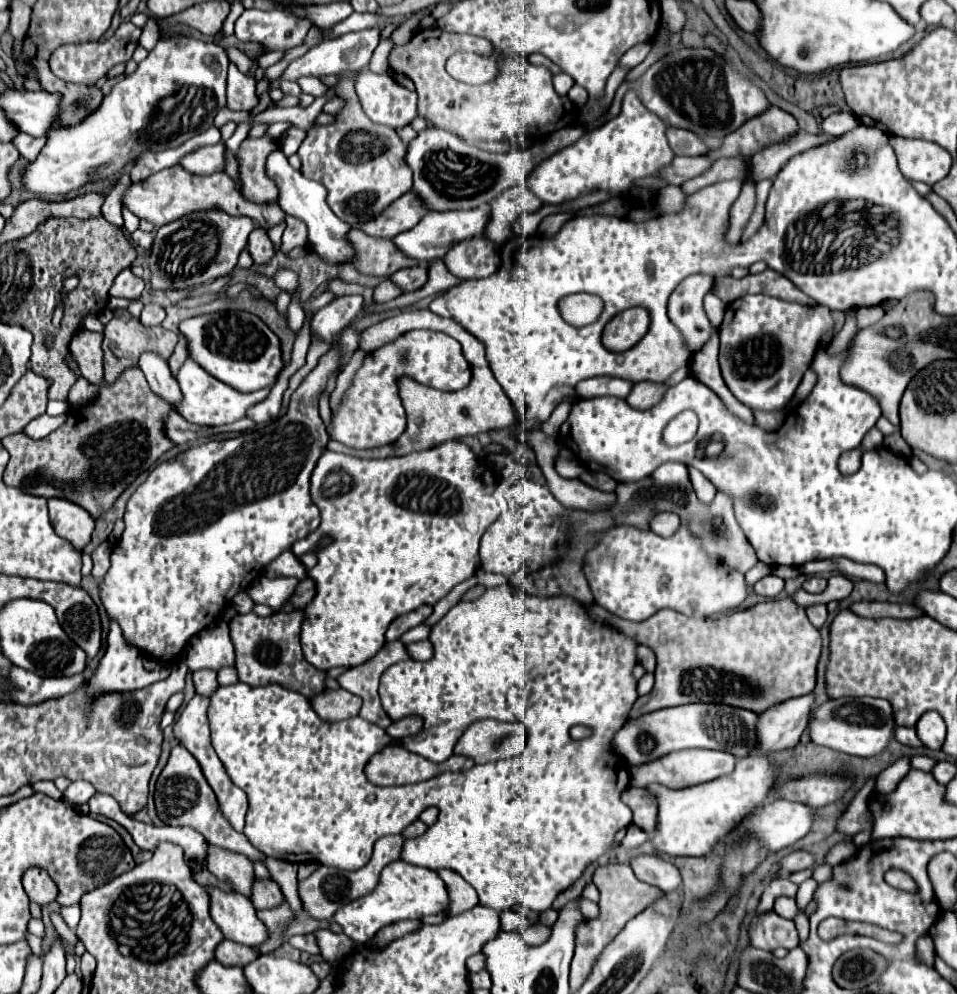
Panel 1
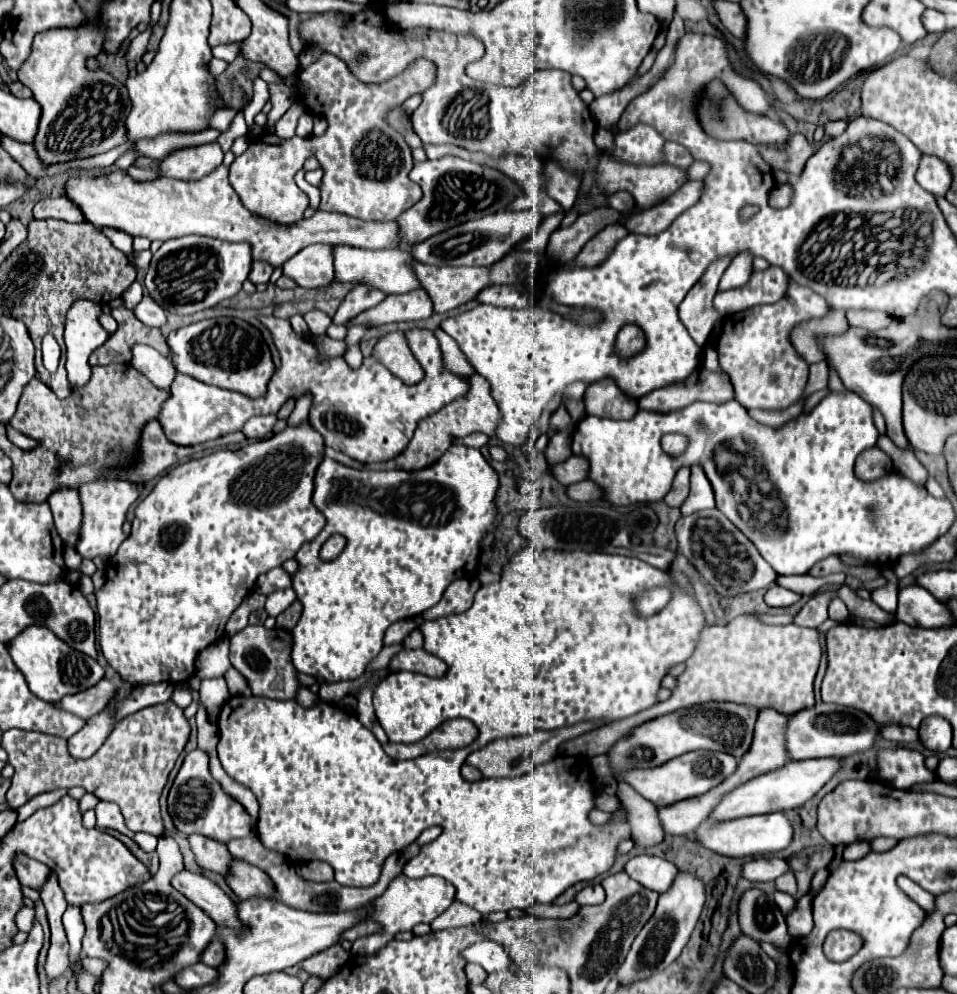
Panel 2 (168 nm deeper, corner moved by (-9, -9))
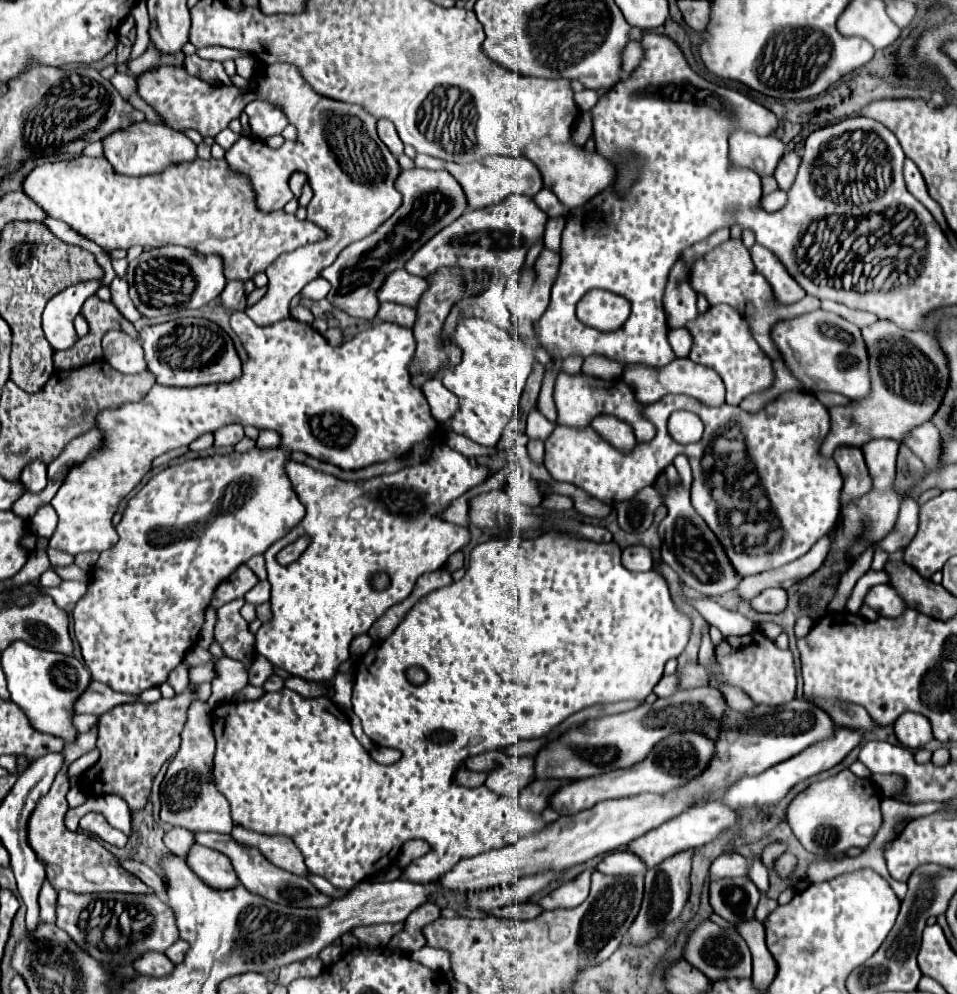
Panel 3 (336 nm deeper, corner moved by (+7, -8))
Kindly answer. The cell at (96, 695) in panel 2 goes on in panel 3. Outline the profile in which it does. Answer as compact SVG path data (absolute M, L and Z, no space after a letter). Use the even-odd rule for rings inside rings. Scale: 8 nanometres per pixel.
M92 681L90 687L84 691L84 695L76 701L76 713L92 713L92 715L104 715L106 711L114 709L116 705L134 703L138 701L136 695L120 695L112 691L108 685Z

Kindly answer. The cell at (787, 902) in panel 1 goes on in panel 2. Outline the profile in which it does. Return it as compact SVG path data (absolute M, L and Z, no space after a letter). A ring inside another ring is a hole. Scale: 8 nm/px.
M776 892L774 894L774 900L776 900L776 906L780 908L780 912L784 912L784 916L792 914L794 908L796 908L796 900L784 892Z

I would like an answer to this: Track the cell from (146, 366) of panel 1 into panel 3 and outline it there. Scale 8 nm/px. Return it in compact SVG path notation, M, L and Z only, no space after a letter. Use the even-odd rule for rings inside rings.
M108 331L102 339L104 359L120 373L142 373L146 371L146 361L142 345L138 339L126 335L124 331Z

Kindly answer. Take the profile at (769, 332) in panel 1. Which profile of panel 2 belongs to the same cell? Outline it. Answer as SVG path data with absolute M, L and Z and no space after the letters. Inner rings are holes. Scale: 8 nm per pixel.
M790 280L788 294L780 302L752 306L724 318L716 350L722 370L732 380L736 400L746 410L784 410L802 398L808 382L808 362L794 350L790 334L800 322L822 318L828 312L830 308L822 296Z

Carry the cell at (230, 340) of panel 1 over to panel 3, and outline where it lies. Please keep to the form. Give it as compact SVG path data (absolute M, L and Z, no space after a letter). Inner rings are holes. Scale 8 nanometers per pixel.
M182 317L182 319L160 323L160 325L148 325L140 329L140 341L142 341L148 371L156 377L158 385L194 387L194 385L210 385L210 383L228 383L228 381L238 379L242 371L242 361L234 349L232 339L216 323L208 319Z

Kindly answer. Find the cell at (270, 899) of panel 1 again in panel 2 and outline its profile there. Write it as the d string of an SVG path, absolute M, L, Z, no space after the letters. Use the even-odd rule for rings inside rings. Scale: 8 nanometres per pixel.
M242 860L232 862L232 870L230 870L230 876L226 878L226 882L234 890L234 894L242 900L256 898L256 896L260 896L260 898L276 896L276 888L272 888L268 874Z

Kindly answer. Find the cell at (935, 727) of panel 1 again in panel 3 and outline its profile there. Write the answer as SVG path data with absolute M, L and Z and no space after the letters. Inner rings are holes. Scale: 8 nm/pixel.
M904 713L894 723L896 739L908 749L920 749L932 739L930 721L920 713Z

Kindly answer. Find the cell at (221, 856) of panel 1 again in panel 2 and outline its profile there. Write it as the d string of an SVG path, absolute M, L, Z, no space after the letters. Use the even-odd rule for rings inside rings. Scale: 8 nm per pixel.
M200 834L188 836L188 842L190 842L192 852L196 854L198 864L200 864L204 870L216 872L216 874L220 874L222 878L228 876L228 872L230 872L230 862L234 860L234 856L228 852L226 844L216 842L216 840L208 840L208 838L200 836Z

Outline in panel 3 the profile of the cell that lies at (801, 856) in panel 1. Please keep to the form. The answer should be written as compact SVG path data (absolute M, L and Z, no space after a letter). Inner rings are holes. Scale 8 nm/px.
M722 853L714 859L710 867L710 877L722 879L722 877L742 877L748 875L750 861L738 853Z

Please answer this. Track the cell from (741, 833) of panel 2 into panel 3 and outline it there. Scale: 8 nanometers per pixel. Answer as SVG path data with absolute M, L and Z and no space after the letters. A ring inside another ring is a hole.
M716 799L716 801L706 803L702 807L692 807L686 813L682 813L682 815L670 819L668 823L660 825L658 829L648 831L640 839L628 843L626 849L632 851L648 869L652 869L652 867L656 867L658 863L662 863L664 859L668 859L674 853L680 853L680 851L692 849L692 847L698 849L698 847L714 841L720 831L724 831L726 827L732 827L736 821L738 821L736 813L730 807L724 807L724 803L720 803L720 799Z

